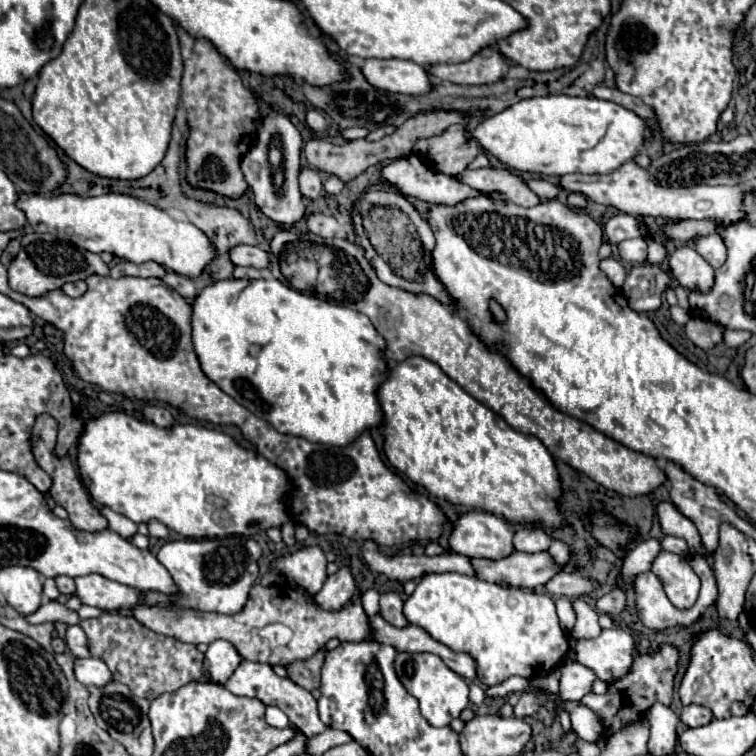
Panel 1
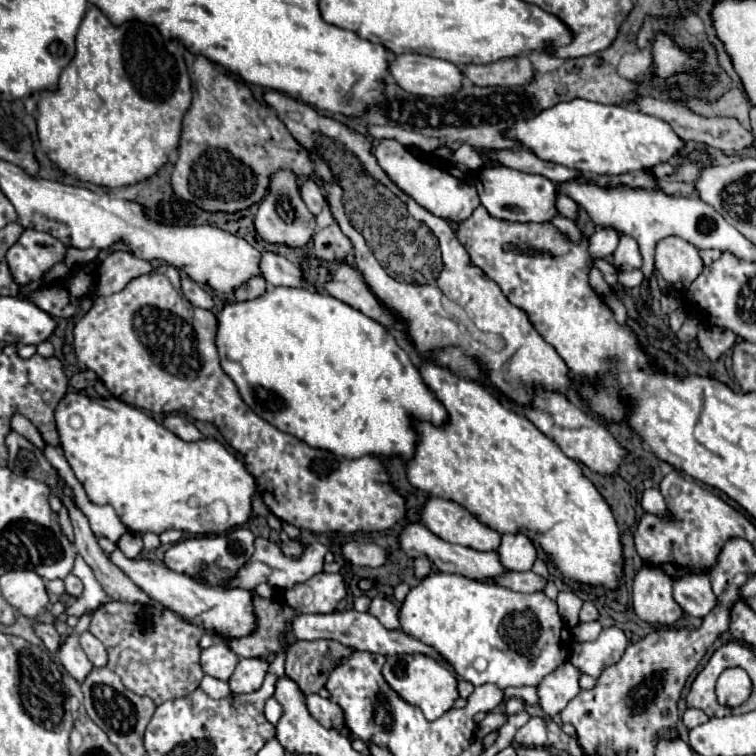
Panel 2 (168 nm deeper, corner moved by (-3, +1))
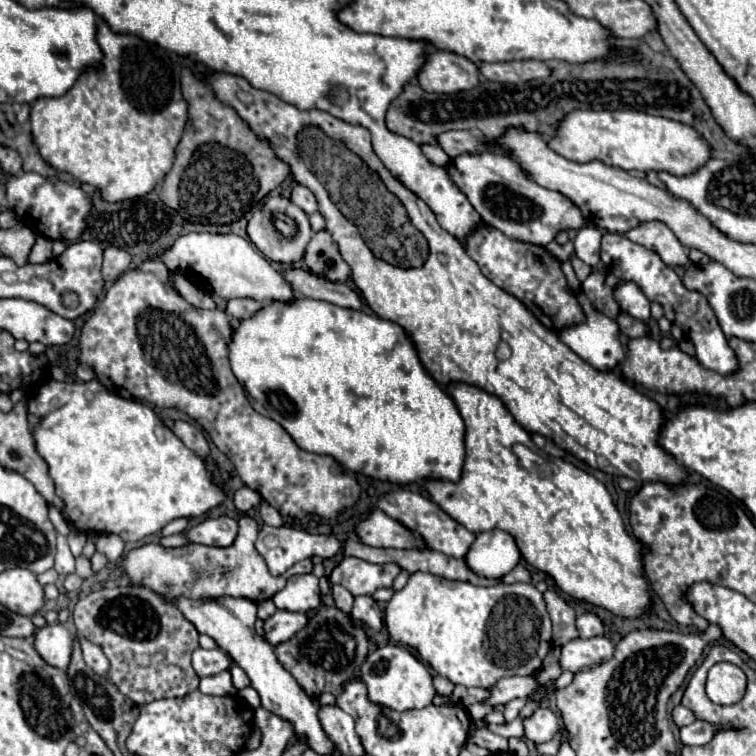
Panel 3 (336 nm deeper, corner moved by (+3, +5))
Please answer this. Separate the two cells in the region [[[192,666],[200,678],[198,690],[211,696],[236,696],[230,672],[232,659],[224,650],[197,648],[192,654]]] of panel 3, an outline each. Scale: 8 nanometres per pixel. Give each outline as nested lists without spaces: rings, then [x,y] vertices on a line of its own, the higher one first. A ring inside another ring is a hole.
[[[197,648],[192,654],[192,666],[200,679],[206,676],[216,676],[224,670],[230,669],[232,659],[224,650]]]
[[[230,669],[216,676],[206,676],[200,679],[198,690],[211,696],[236,696],[238,691],[233,687]]]

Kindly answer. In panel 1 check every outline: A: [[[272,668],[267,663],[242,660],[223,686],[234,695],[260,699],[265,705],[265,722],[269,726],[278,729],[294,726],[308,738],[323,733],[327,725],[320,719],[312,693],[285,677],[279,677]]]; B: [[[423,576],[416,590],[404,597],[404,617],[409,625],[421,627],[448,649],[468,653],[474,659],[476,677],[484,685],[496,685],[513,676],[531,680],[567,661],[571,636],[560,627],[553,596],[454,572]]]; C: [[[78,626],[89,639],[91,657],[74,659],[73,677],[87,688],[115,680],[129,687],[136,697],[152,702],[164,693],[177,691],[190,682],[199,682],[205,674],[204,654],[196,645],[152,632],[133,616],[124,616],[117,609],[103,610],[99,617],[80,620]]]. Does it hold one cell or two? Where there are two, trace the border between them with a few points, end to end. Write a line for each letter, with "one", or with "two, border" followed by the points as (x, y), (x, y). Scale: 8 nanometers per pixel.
A: two, border (265, 706), (267, 704), (277, 706), (287, 716), (292, 725)
B: one
C: two, border (91, 656), (96, 656), (103, 662), (113, 679)

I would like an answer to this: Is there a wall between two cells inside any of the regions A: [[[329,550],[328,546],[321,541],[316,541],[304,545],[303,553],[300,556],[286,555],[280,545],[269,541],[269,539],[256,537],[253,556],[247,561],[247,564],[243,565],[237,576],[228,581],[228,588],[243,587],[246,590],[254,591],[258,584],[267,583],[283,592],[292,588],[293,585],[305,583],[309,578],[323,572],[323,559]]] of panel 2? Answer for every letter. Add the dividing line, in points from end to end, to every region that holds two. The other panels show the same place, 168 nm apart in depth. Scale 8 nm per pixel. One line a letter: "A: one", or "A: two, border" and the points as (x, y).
A: one

